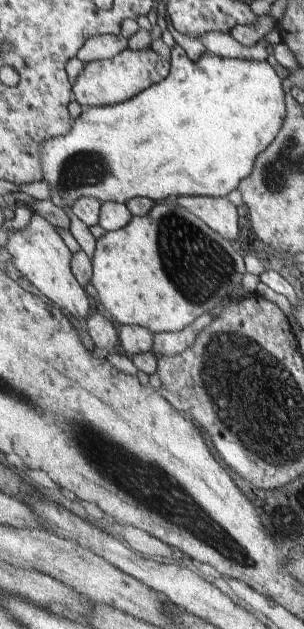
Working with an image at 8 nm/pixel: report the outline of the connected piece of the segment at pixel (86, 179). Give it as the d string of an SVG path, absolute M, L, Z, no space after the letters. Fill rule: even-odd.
M181 46L173 48L170 75L130 101L83 109L69 134L42 146L44 180L57 206L73 206L83 197L126 203L135 197L225 197L254 169L256 158L278 137L288 108L283 78L267 61L230 59L205 51L193 62Z

